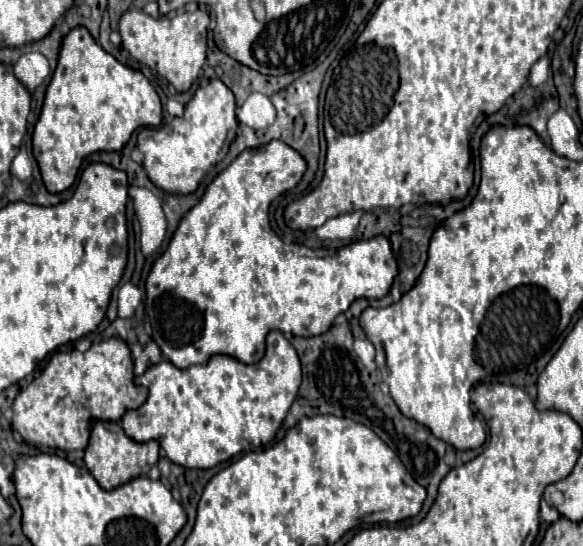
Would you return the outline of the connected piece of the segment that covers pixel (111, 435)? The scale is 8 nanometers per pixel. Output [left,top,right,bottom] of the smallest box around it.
[84,421,158,489]

